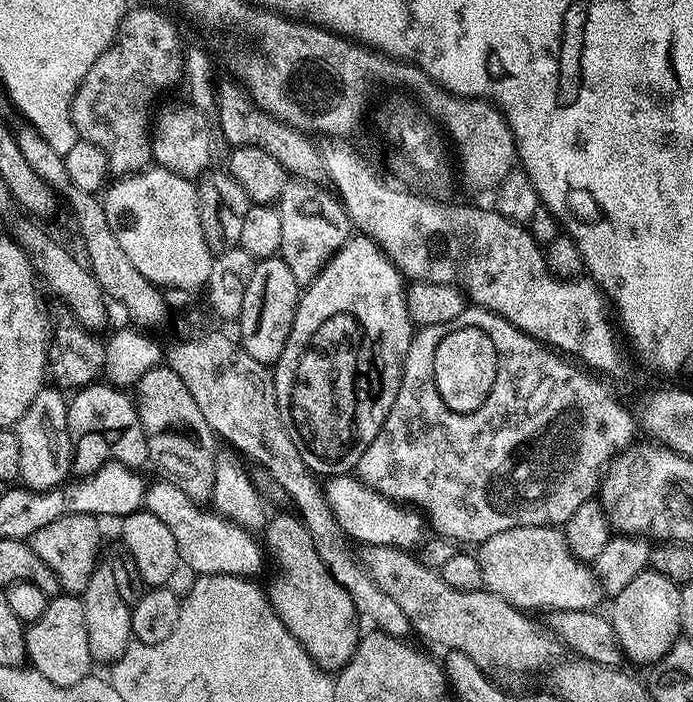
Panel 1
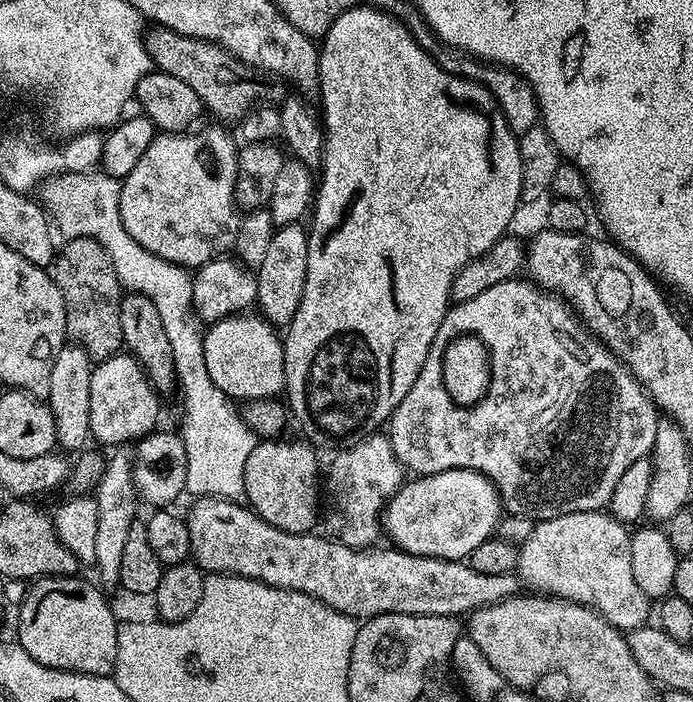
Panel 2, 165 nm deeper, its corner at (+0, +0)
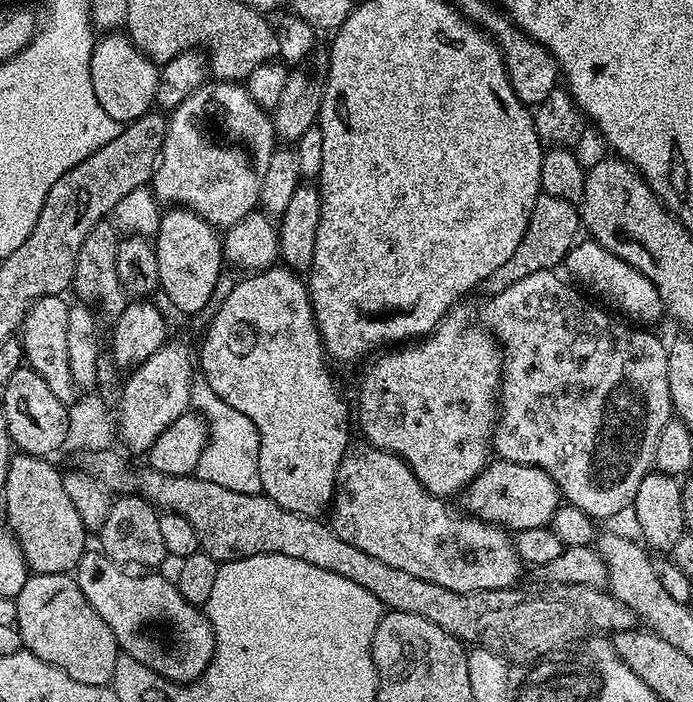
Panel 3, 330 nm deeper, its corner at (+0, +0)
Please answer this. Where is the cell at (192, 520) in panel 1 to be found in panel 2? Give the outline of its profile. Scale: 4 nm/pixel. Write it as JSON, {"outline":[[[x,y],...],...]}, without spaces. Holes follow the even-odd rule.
{"outline":[[[202,496],[191,501],[192,509],[186,512],[188,529],[190,530],[190,546],[192,547],[191,559],[197,568],[208,574],[223,574],[226,576],[241,576],[242,578],[250,578],[257,580],[263,584],[269,584],[275,588],[282,590],[294,590],[302,594],[310,594],[315,600],[320,600],[326,606],[330,606],[334,610],[338,610],[342,614],[352,617],[357,622],[369,620],[371,616],[381,616],[382,614],[410,614],[411,616],[455,616],[463,617],[465,614],[471,614],[478,611],[479,608],[490,606],[502,602],[506,598],[517,595],[521,591],[522,581],[519,575],[507,572],[506,574],[478,574],[478,570],[474,570],[464,560],[443,560],[442,558],[434,558],[433,556],[415,556],[409,552],[401,552],[395,546],[387,546],[388,548],[380,548],[381,546],[373,546],[366,548],[351,548],[342,545],[337,540],[329,538],[327,535],[309,534],[307,532],[287,532],[286,530],[278,530],[274,526],[270,526],[270,522],[266,522],[261,516],[256,515],[251,508],[243,503],[235,500],[223,500],[217,496]]]}

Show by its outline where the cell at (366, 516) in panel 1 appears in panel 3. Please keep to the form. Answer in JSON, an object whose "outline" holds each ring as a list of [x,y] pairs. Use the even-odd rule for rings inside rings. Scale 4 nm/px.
{"outline":[[[493,459],[462,493],[463,511],[488,524],[499,524],[513,533],[551,525],[552,516],[562,504],[558,486],[546,470],[509,460]]]}

